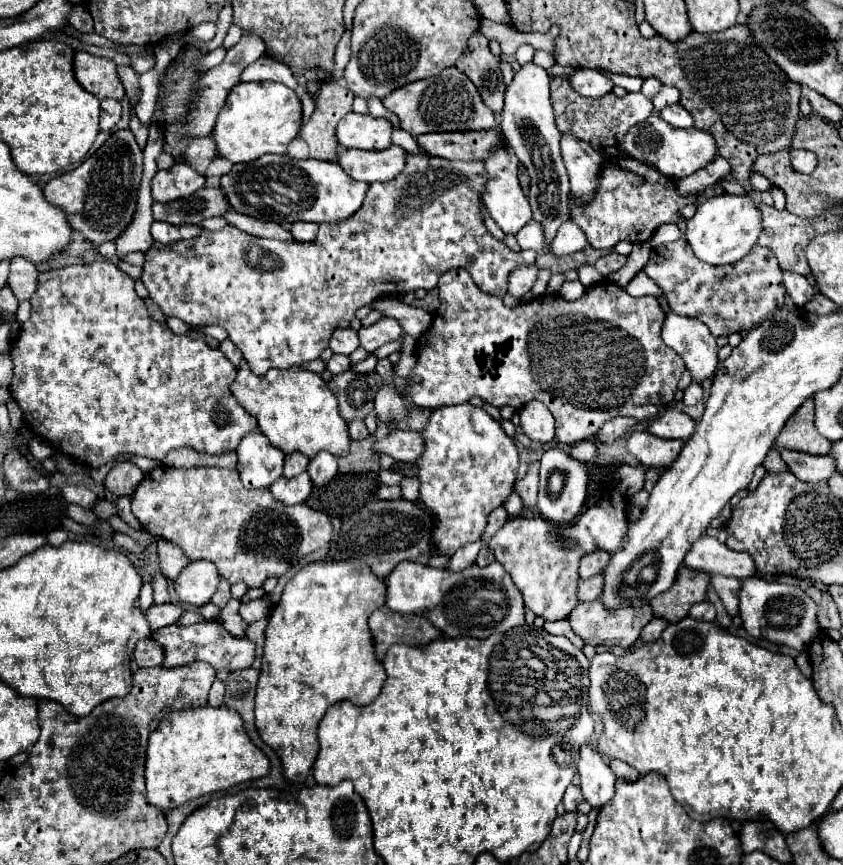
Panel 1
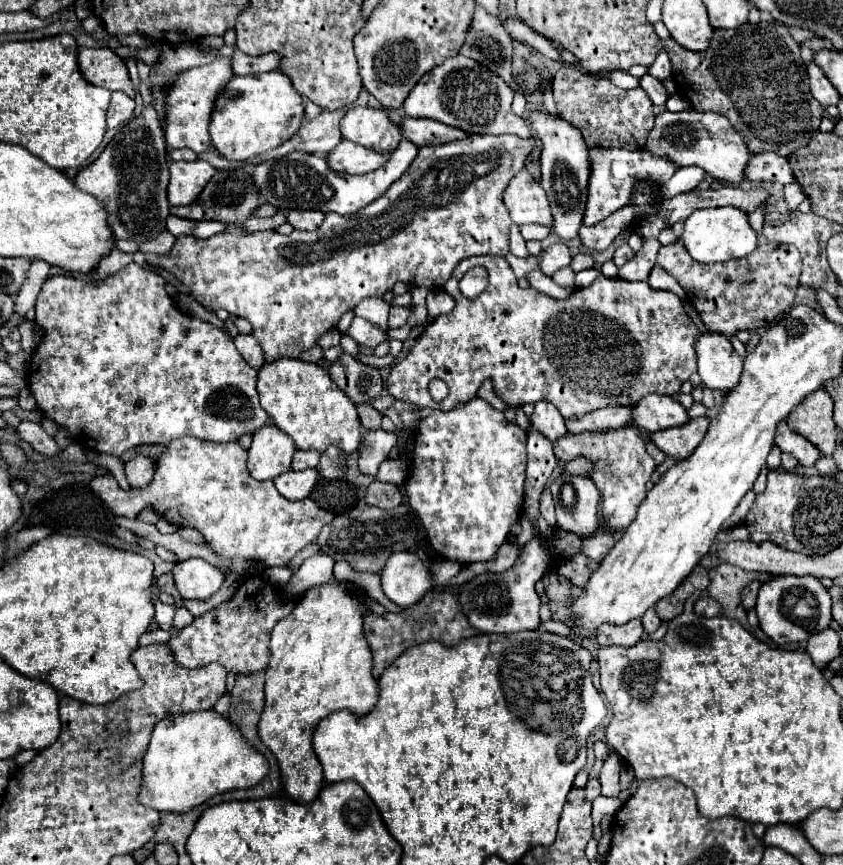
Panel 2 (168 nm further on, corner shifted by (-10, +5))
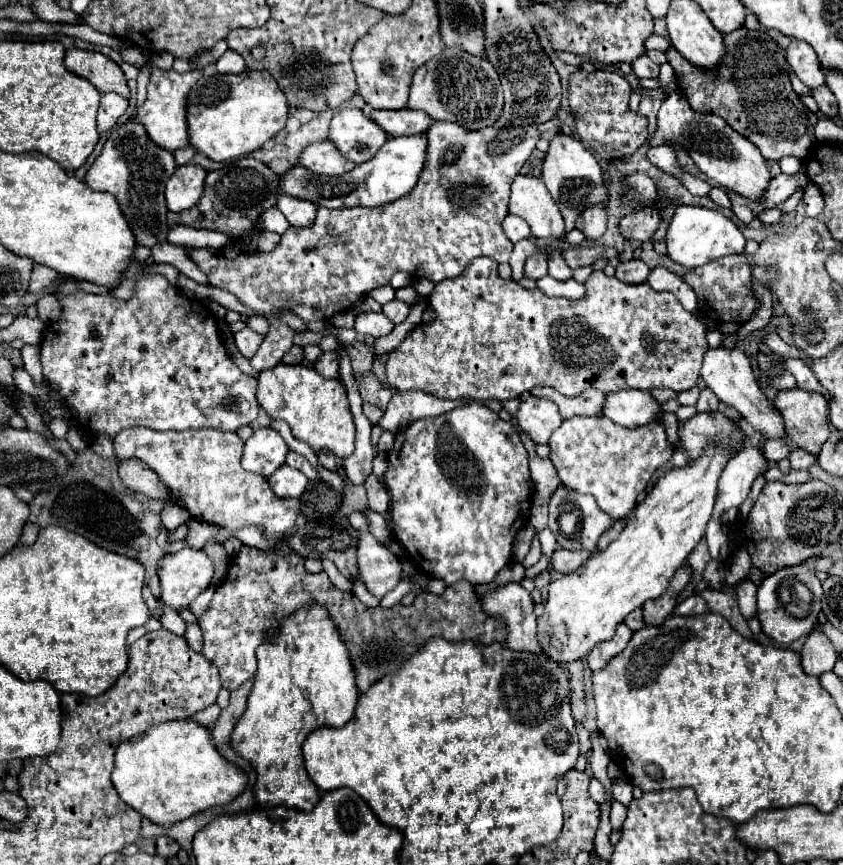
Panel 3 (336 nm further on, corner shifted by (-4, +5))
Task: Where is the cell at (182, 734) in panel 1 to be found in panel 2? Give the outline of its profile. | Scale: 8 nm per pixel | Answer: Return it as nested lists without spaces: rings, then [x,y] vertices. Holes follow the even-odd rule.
[[[212,709],[182,713],[168,717],[154,727],[142,759],[144,783],[140,785],[138,801],[160,813],[188,813],[218,793],[258,785],[266,773],[266,757],[242,741],[226,717],[218,717]]]

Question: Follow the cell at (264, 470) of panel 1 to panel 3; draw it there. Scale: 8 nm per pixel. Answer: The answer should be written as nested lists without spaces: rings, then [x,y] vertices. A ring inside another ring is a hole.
[[[262,427],[256,429],[252,437],[244,443],[242,467],[262,477],[270,477],[278,467],[284,465],[286,453],[288,447],[280,433],[272,427]]]

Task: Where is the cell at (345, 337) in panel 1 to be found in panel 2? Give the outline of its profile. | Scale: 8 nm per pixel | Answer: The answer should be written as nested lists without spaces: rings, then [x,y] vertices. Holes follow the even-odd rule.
[[[354,317],[352,321],[352,327],[346,331],[356,343],[360,345],[366,345],[366,347],[376,347],[380,345],[382,341],[388,339],[388,333],[384,329],[380,329],[378,325],[370,323],[368,319],[362,319],[362,317]]]

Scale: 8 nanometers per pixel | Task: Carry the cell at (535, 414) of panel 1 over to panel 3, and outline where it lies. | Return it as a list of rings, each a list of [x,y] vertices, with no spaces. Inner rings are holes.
[[[528,397],[518,409],[518,427],[524,429],[534,443],[548,443],[550,435],[562,425],[556,405],[548,399]]]

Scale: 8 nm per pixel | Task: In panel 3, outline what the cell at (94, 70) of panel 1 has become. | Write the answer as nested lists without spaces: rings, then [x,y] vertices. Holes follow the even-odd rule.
[[[76,47],[68,49],[64,65],[78,77],[88,79],[100,93],[114,91],[124,99],[130,97],[122,69],[112,59],[108,59],[98,51],[82,51]]]

